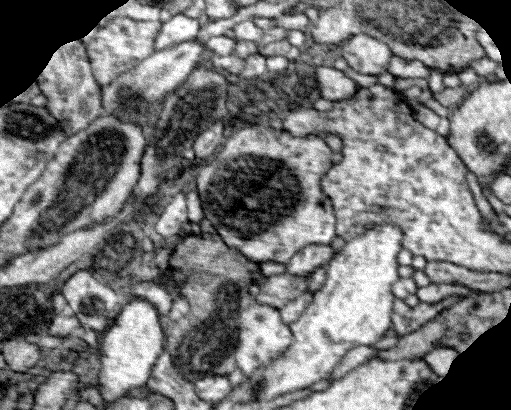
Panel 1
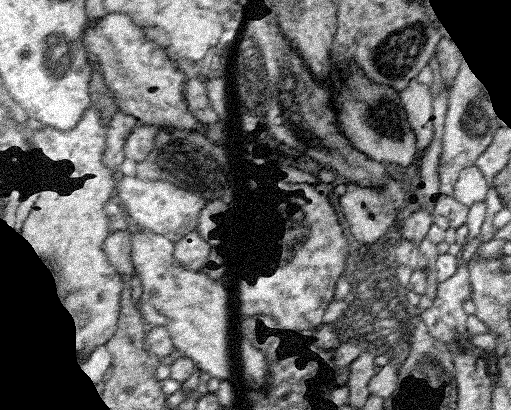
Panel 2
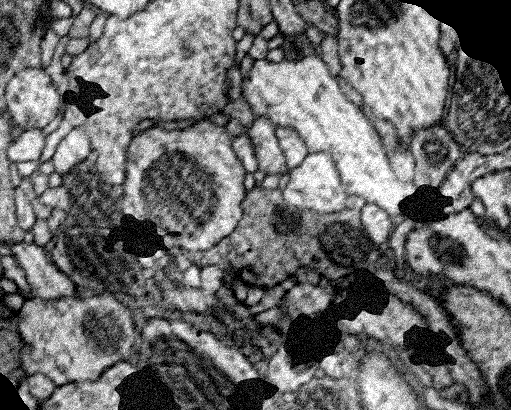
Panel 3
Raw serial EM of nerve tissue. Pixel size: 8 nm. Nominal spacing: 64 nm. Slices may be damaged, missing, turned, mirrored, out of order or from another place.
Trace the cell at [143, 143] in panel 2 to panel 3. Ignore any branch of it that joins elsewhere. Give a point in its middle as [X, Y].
[378, 221]

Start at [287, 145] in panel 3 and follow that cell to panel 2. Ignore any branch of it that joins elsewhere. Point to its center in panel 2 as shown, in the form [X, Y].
[192, 253]

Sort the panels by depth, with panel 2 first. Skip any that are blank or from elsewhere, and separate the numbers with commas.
2, 1, 3

